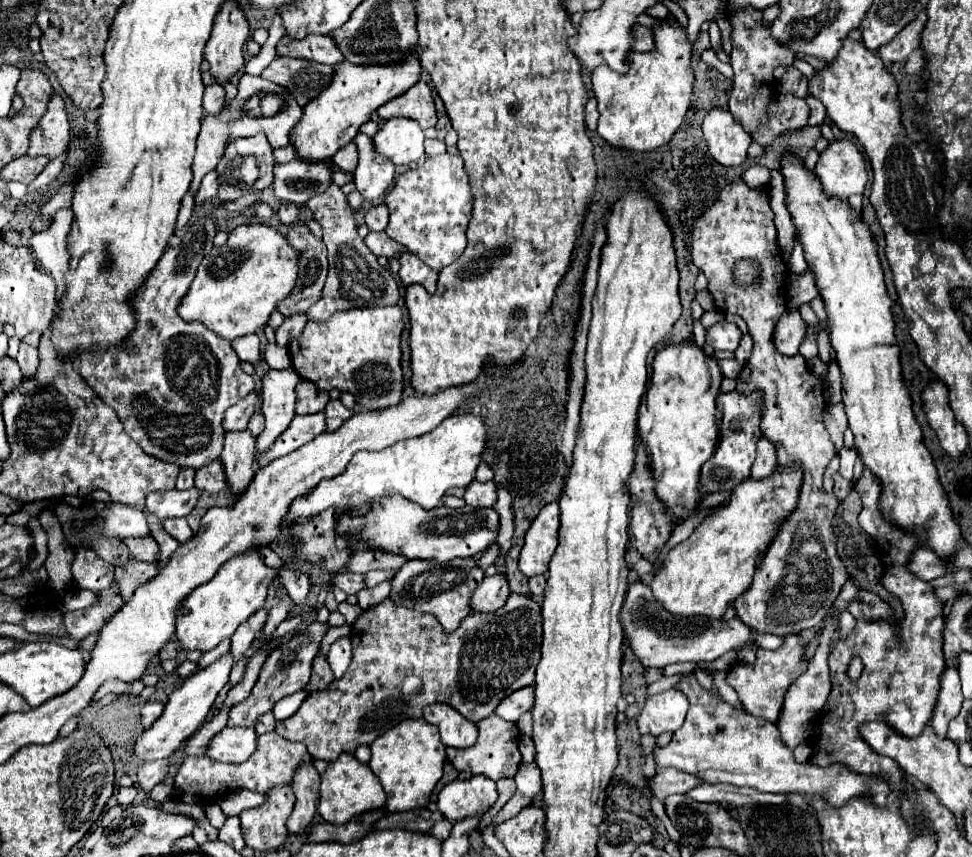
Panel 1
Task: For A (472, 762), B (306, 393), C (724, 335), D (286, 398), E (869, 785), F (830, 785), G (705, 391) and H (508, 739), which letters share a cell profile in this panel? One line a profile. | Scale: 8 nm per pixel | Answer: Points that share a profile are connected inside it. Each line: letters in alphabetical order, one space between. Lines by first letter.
A H
B
C
D
E F
G

